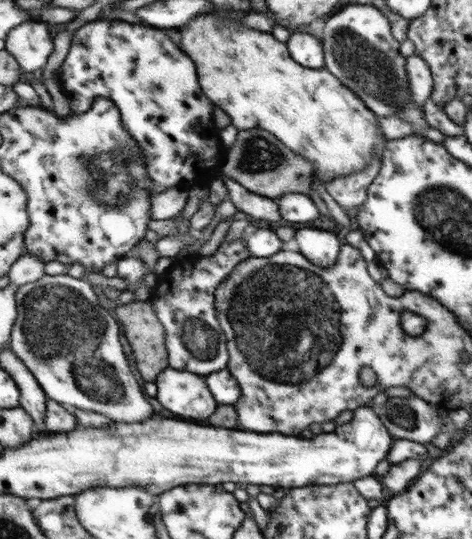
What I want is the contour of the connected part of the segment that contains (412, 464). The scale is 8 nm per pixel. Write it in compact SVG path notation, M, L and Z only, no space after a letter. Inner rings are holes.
M416 457L416 459L406 459L406 461L390 465L388 470L378 477L385 496L394 496L404 492L408 482L419 475L420 463L423 460L422 457Z

